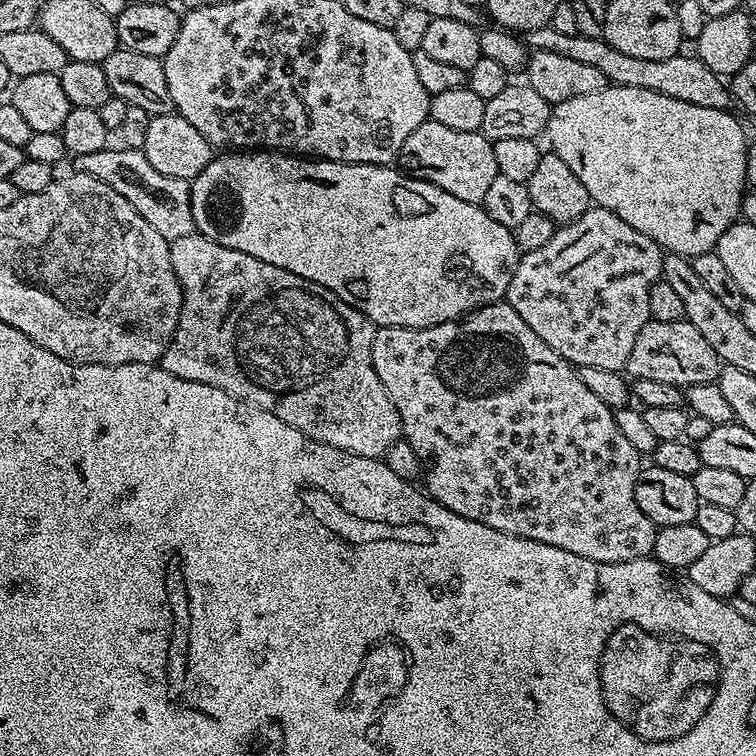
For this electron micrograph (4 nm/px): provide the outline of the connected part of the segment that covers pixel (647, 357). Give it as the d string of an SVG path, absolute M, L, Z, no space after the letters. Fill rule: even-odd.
M649 319L648 324L638 330L638 339L634 342L634 350L630 350L626 372L629 377L638 380L650 378L650 382L670 382L687 390L690 386L717 383L721 367L721 360L713 347L686 319L678 322Z

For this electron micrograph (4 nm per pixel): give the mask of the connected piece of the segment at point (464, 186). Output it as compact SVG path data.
M431 118L424 120L422 126L418 126L410 138L406 138L398 164L408 175L430 182L446 190L446 194L462 198L462 202L479 205L483 205L486 190L490 190L494 178L500 174L498 162L494 162L492 141L486 139L480 131L449 130Z

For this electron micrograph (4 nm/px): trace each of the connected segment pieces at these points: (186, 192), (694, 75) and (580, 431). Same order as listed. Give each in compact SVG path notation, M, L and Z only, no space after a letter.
M109 146L98 150L98 154L73 156L71 171L98 178L98 182L106 182L110 190L118 190L118 194L122 194L122 198L126 198L126 202L130 202L130 206L134 206L134 210L138 210L138 214L142 214L142 218L146 218L146 222L150 222L150 226L169 242L186 238L186 234L196 231L189 181L170 178L154 170L154 166L146 162L143 151L125 146L119 149L121 152L115 146Z
M551 26L535 28L523 33L522 39L529 49L550 50L578 62L595 66L606 74L609 85L617 88L641 88L654 90L654 94L666 94L666 98L678 98L678 102L690 102L694 106L706 106L710 110L728 110L734 101L729 88L721 76L714 74L695 54L681 54L674 58L633 58L614 50L599 36L568 35L559 33Z
M507 302L483 304L481 308L467 313L467 315L459 320L447 320L441 324L426 326L425 328L377 327L372 337L372 361L374 362L374 370L378 374L378 378L386 390L390 402L394 402L394 406L398 410L400 430L403 439L408 440L410 446L414 446L414 454L418 454L418 458L422 465L423 487L433 500L437 500L439 504L446 506L446 510L454 510L454 514L462 514L462 518L470 518L470 522L482 522L482 526L491 526L493 530L502 530L502 534L514 534L514 538L526 538L534 542L542 542L546 546L558 546L558 550L566 550L570 554L578 554L582 558L590 558L594 562L610 562L611 564L617 564L618 562L642 560L652 556L658 529L654 522L650 522L650 518L646 518L646 514L642 514L642 510L639 508L638 502L634 498L636 483L640 480L640 469L642 467L642 461L640 460L642 460L642 453L638 450L634 450L634 445L626 439L625 435L622 434L622 430L618 430L615 411L608 408L608 406L602 402L602 399L598 398L597 394L594 394L593 391L586 386L586 383L582 382L579 371L577 371L569 360L562 358L554 350L550 350L550 346L546 346L546 342L542 342L542 338L538 338L538 334L534 334L534 330L530 330L530 326L526 326L526 322L522 322L522 318L518 318L516 311L512 309Z

